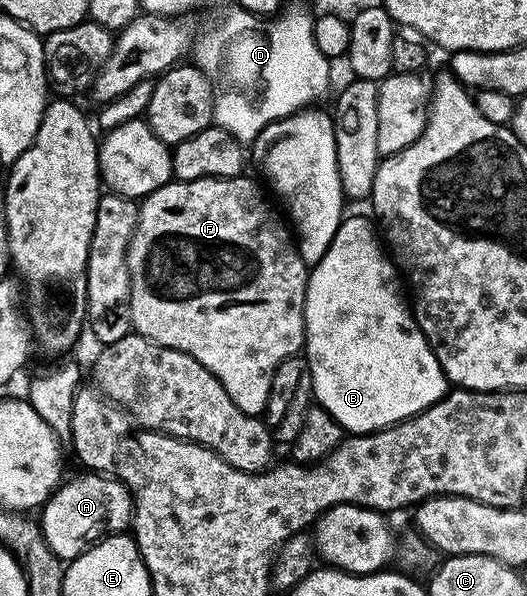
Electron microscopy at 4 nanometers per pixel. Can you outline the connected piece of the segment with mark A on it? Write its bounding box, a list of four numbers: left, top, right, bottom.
[41,475,133,563]

